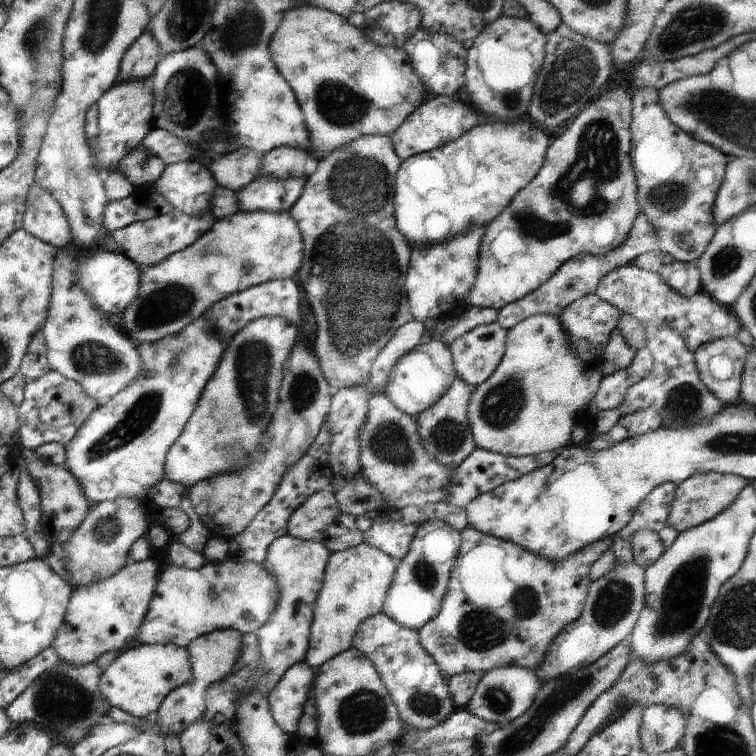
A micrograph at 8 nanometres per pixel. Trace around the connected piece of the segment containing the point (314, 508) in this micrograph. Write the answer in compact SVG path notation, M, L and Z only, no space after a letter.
M332 490L320 491L308 497L290 518L287 533L290 536L321 542L327 526L340 514L338 497Z

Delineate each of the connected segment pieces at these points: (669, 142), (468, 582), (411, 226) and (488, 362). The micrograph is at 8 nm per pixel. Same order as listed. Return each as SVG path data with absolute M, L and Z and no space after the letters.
M654 87L632 89L632 164L638 180L638 206L641 214L653 226L661 242L661 250L668 252L676 261L695 263L703 256L704 251L714 236L718 224L714 217L715 198L720 185L726 180L726 168L731 158L716 147L696 139L683 131L663 109L659 92Z
M470 526L461 534L462 548L451 570L440 614L418 630L419 641L449 677L467 672L486 673L503 666L535 669L547 656L555 638L582 616L592 581L591 566L612 548L613 538L593 542L562 560L548 560L523 546L488 536Z
M522 118L514 124L496 121L476 125L452 142L403 160L394 200L399 231L414 246L445 243L472 228L487 226L543 168L544 154L550 146L546 132L536 128L532 121Z
M497 322L478 325L465 335L455 338L454 342L451 342L448 346L454 355L458 379L477 387L492 376L492 373L502 363L502 358L506 356L507 330Z

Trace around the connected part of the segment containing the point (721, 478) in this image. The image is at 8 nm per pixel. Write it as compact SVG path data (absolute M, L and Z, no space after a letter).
M707 472L687 478L676 487L675 497L666 519L666 526L675 528L679 533L682 533L712 520L734 504L739 494L746 488L746 484L750 484L746 478L726 473Z

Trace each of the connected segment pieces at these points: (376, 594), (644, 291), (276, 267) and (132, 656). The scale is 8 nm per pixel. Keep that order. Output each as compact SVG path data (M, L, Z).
M364 542L343 551L331 553L328 578L323 578L324 594L316 605L316 622L312 622L312 650L307 650L304 662L318 669L352 647L352 639L363 620L383 612L387 593L394 584L401 559L392 558L383 550Z
M634 264L612 269L598 283L596 292L601 299L620 307L625 315L633 316L642 326L670 324L687 341L687 346L696 350L700 345L719 338L736 336L740 322L729 308L720 306L711 295L700 290L693 295L683 295L666 281L663 275L648 271Z
M288 209L281 211L238 211L229 217L218 218L215 227L194 245L173 254L159 265L144 267L143 288L124 317L132 336L143 343L157 343L179 335L188 325L204 318L213 306L240 291L276 279L292 279L302 268L303 237L296 219Z
M170 643L167 645L138 644L118 657L116 664L104 671L104 694L117 706L141 719L157 717L168 695L193 681L191 651Z

